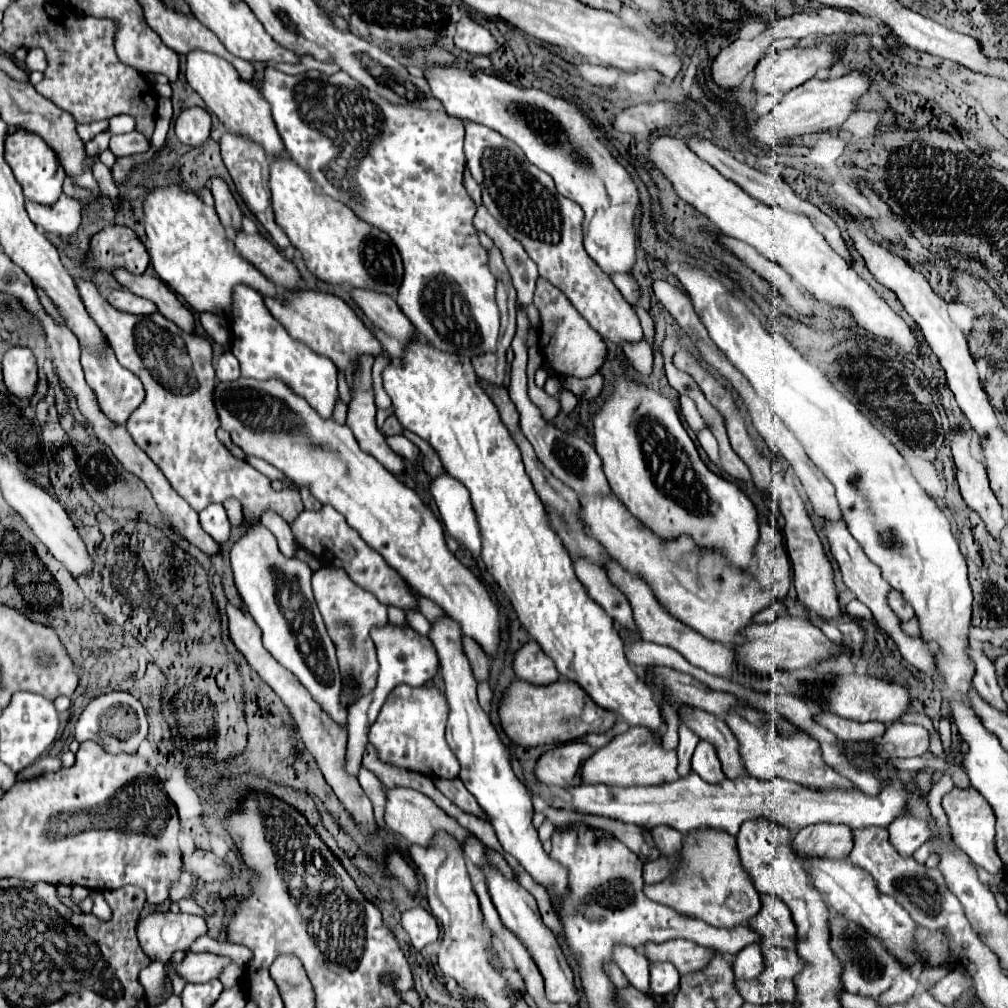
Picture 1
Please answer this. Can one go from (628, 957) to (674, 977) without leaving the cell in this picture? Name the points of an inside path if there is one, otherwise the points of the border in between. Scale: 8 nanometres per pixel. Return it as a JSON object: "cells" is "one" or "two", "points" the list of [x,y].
{"cells":"two","points":[[650,994],[651,990],[649,985],[649,965],[651,963]]}

